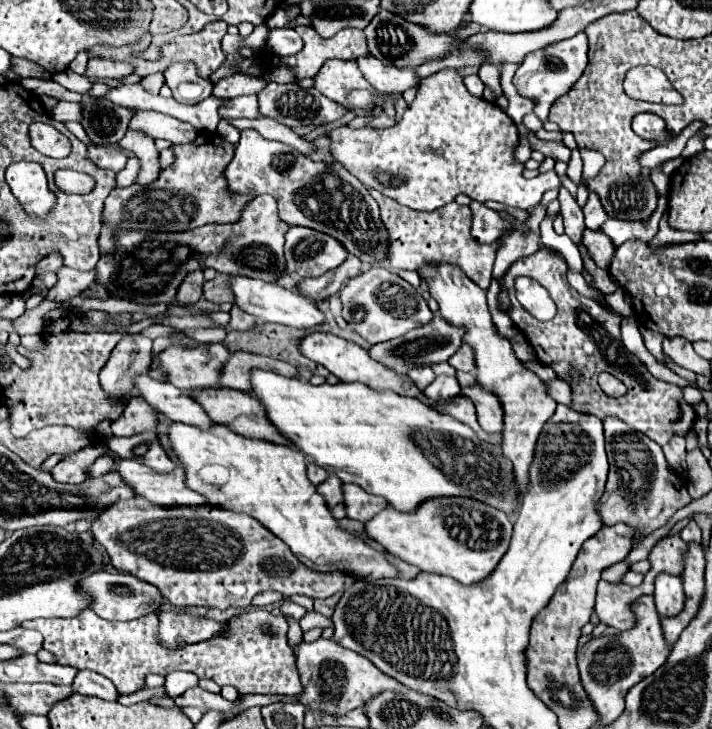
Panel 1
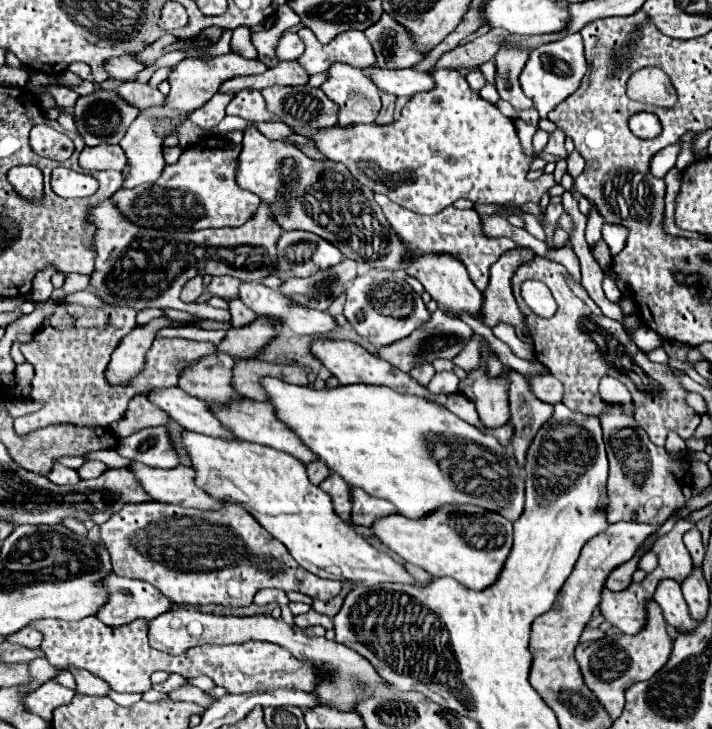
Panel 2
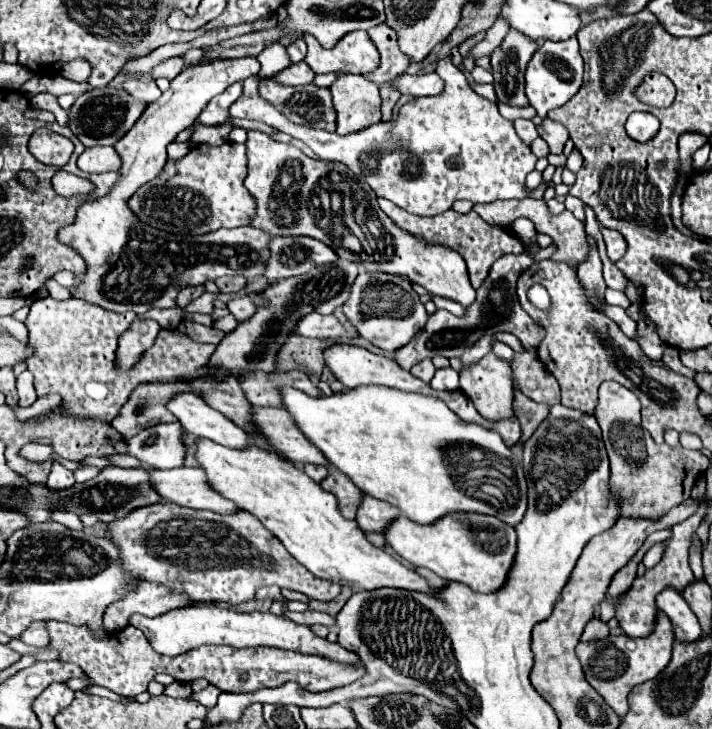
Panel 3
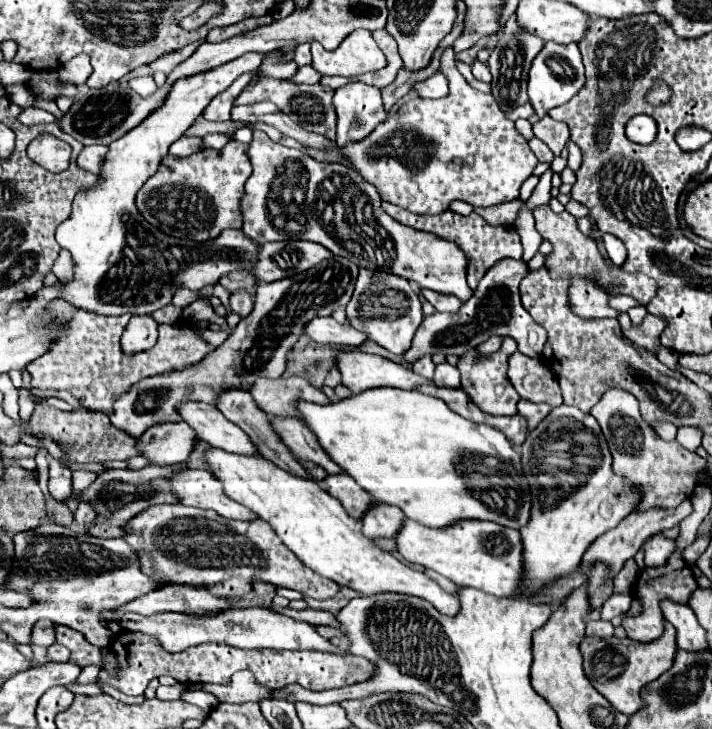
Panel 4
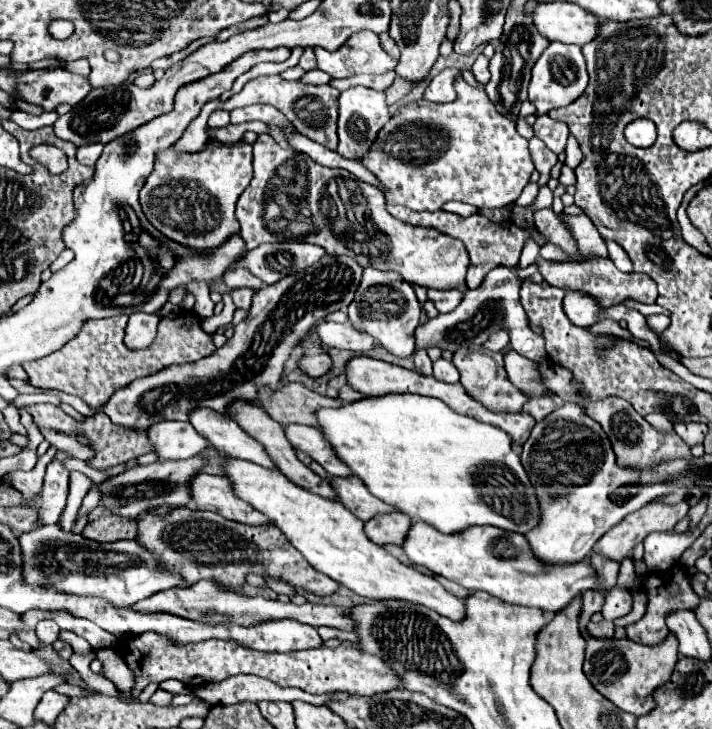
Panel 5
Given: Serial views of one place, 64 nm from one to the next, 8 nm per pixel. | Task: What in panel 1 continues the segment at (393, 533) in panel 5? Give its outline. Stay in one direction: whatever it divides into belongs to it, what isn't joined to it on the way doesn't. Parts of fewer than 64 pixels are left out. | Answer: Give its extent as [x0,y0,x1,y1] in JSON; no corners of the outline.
[342,484,388,522]

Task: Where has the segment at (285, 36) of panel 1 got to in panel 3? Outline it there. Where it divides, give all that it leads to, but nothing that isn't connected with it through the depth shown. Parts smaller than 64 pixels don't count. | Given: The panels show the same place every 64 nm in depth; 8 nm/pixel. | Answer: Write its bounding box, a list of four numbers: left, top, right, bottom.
[286,38,306,62]

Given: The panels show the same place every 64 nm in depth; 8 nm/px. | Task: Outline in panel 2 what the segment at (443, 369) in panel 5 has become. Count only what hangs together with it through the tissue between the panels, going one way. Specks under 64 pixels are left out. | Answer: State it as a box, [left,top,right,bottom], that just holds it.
[428,372,458,394]

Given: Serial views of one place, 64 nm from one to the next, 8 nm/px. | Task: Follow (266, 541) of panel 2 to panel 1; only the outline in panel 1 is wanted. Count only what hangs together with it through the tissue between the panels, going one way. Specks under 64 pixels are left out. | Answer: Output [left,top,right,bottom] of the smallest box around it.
[88,498,344,608]

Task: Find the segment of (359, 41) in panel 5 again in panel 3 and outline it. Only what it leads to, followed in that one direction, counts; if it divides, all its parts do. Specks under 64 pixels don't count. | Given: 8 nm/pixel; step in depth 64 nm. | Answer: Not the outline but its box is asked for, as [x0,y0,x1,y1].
[302,32,380,74]

